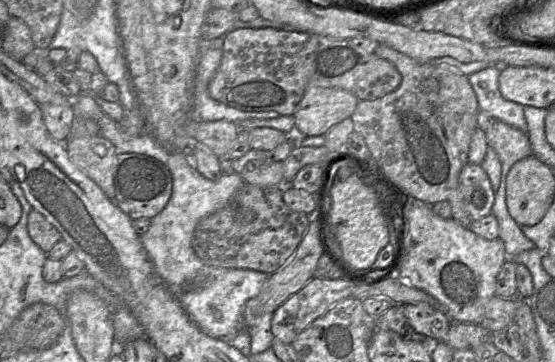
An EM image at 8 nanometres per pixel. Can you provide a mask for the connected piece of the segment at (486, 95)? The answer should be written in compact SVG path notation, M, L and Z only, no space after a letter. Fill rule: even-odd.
M491 66L468 76L479 110L527 133L524 106L504 99L499 91L498 79L501 67L505 66Z

